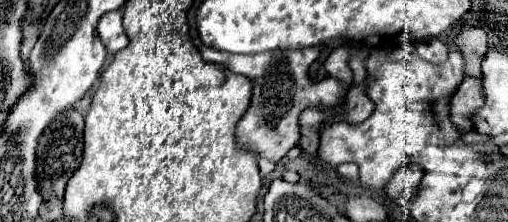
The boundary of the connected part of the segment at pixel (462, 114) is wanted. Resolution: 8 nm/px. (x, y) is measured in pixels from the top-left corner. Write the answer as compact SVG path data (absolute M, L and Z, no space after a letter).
M468 77L458 87L450 105L450 121L458 130L467 132L473 128L470 113L482 107L481 78Z

